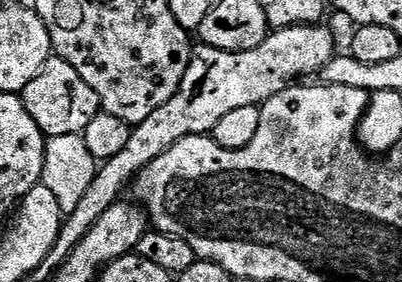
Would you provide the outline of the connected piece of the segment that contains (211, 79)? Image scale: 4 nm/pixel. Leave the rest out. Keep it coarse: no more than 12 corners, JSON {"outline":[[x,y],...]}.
{"outline":[[320,24],[248,50],[203,42],[171,100],[97,167],[52,248],[92,224],[171,144],[260,106],[336,54]]}

